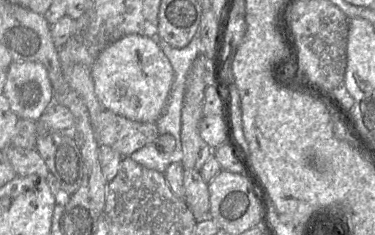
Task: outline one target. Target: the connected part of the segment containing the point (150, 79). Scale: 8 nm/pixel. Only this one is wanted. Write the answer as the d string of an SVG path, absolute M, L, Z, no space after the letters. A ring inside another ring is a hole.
M126 35L104 48L89 69L95 94L104 109L138 122L156 122L162 115L174 71L153 37Z

